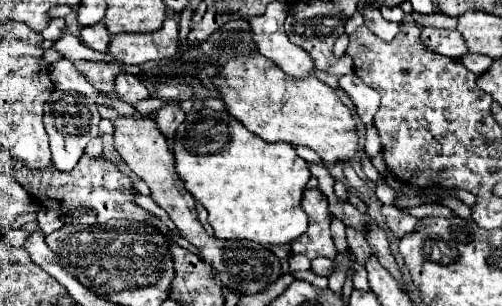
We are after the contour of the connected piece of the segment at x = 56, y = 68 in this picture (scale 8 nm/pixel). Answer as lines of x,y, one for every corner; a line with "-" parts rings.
59,59
55,63
51,63
51,81
57,89
77,89
79,93
83,93
85,97
89,97
91,101
97,101
97,105
105,105
111,109
121,109
123,113
139,113
133,105
127,105
119,99
111,99
105,93
97,91
93,85
89,85
85,81
85,77
75,69
75,65
69,59

